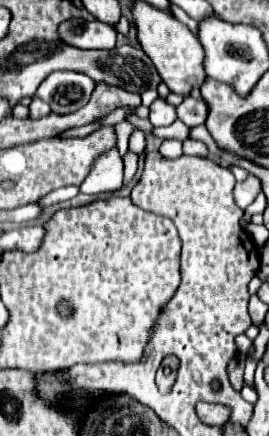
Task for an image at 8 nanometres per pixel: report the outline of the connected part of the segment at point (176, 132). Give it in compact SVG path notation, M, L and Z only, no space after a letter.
M177 119L173 124L171 124L171 126L153 128L153 130L151 130L151 134L153 134L155 138L161 138L161 140L178 139L184 141L189 136L189 128Z

